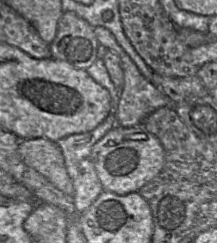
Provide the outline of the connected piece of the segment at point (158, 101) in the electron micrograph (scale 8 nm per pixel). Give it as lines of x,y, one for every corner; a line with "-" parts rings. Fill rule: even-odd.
96,26
94,34
99,44
113,51
121,61
124,83
119,95
116,125
124,128
141,125
152,112
170,106
170,99
140,73
108,29

